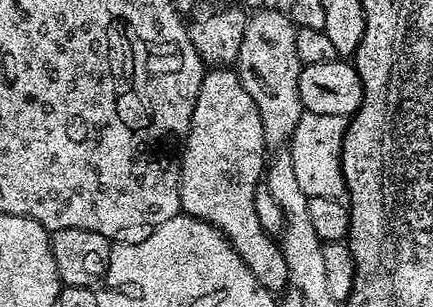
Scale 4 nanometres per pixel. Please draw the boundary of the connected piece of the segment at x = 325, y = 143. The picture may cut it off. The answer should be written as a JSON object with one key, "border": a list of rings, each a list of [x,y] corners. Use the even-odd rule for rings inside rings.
{"border":[[[304,112],[297,122],[297,130],[289,141],[289,151],[295,160],[301,190],[305,190],[307,197],[320,196],[337,200],[346,193],[347,183],[343,177],[343,139],[348,123],[348,117],[345,116],[312,112]]]}

